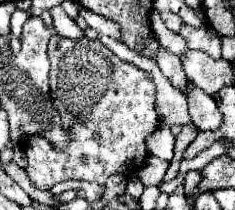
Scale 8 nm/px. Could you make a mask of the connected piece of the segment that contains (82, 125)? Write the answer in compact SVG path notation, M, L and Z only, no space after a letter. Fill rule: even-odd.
M53 34L49 40L49 60L51 96L67 128L73 132L73 144L61 152L43 136L31 136L25 142L25 154L29 160L27 176L33 186L39 190L51 190L57 182L69 178L105 184L113 174L137 174L147 160L145 138L159 128L151 74L119 60L99 40L89 40L87 36L71 40Z

